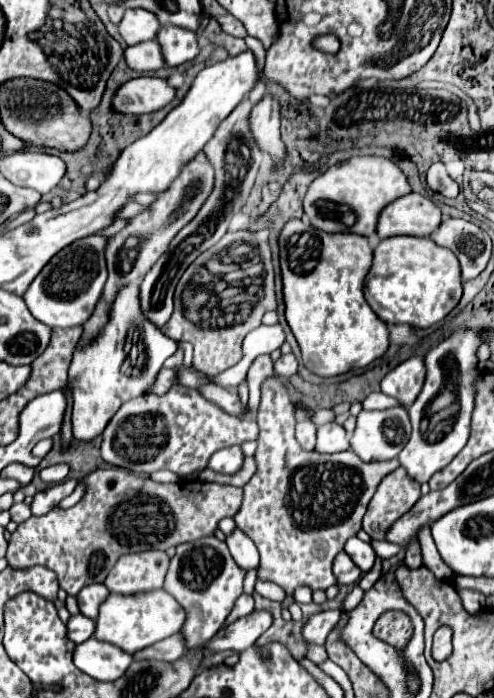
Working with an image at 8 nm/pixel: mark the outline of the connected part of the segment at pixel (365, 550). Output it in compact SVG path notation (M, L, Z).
M350 537L350 541L346 543L344 551L352 557L352 561L362 569L362 571L370 571L370 567L374 565L374 549L370 547L370 543L364 543L358 537Z

